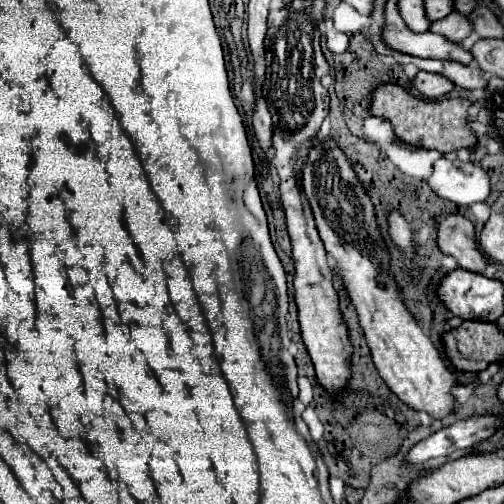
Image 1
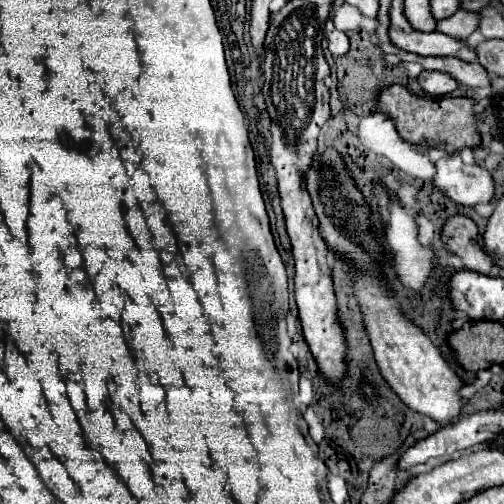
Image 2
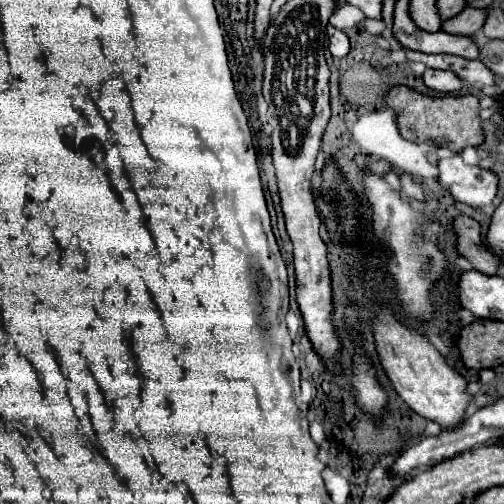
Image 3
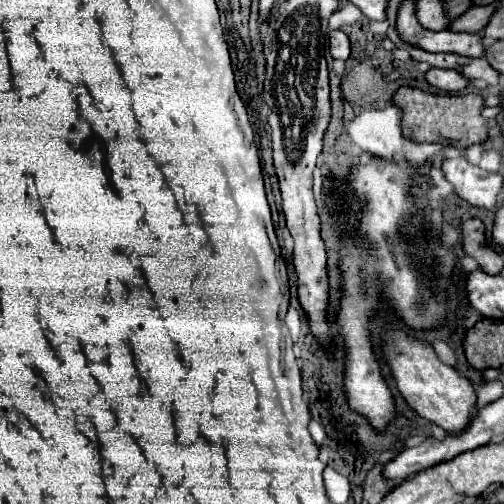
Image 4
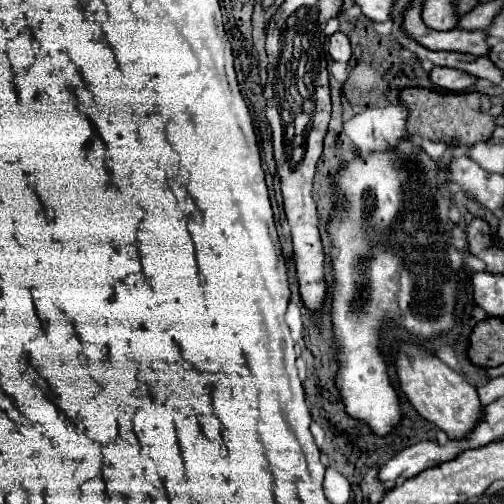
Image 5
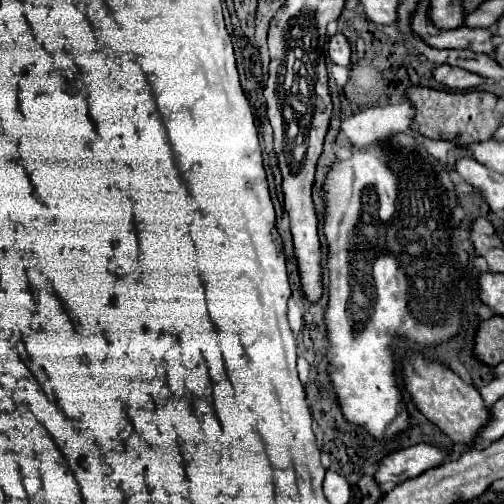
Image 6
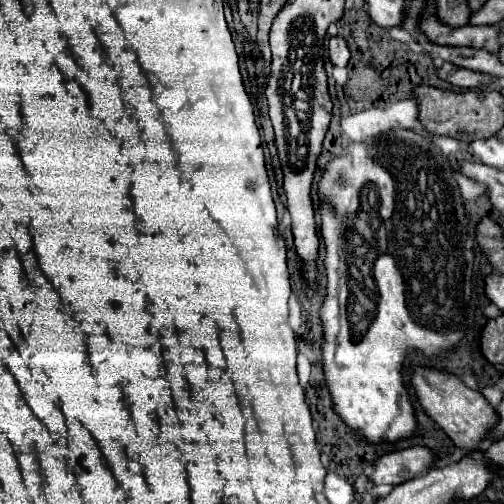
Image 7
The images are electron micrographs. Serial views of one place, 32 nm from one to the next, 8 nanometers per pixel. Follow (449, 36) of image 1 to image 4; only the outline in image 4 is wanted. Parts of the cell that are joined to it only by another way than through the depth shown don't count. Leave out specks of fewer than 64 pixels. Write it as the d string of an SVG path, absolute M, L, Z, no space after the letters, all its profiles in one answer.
M488 4L486 8L468 8L462 16L458 16L456 20L450 22L448 30L452 32L480 32L484 28L484 24L488 24L488 16L492 16L494 12L494 4Z

